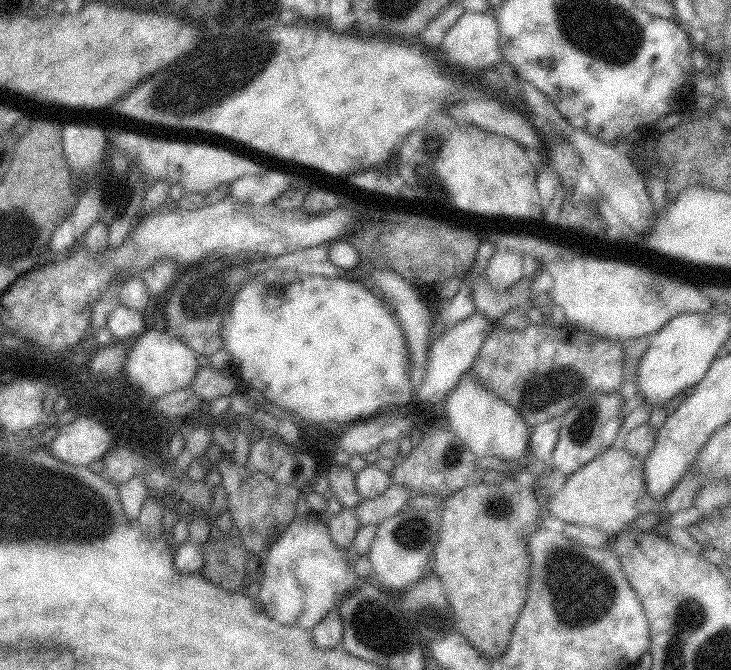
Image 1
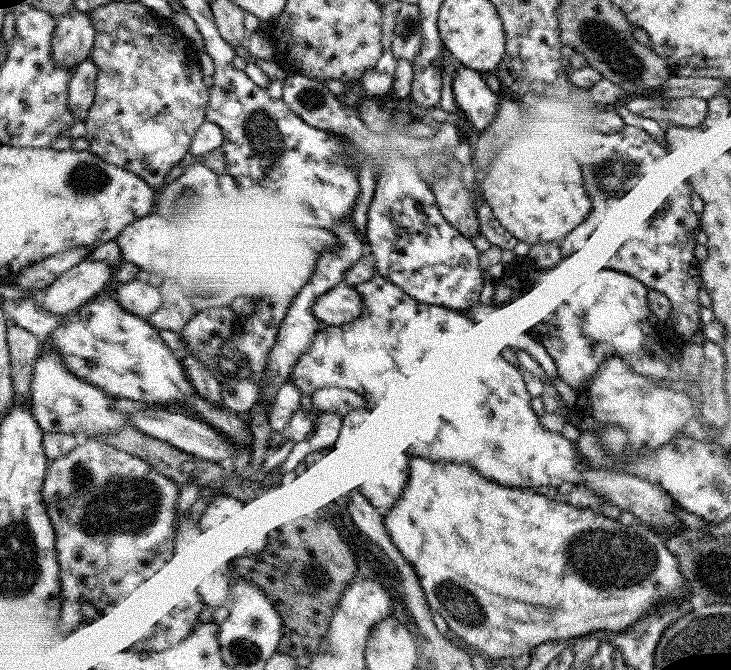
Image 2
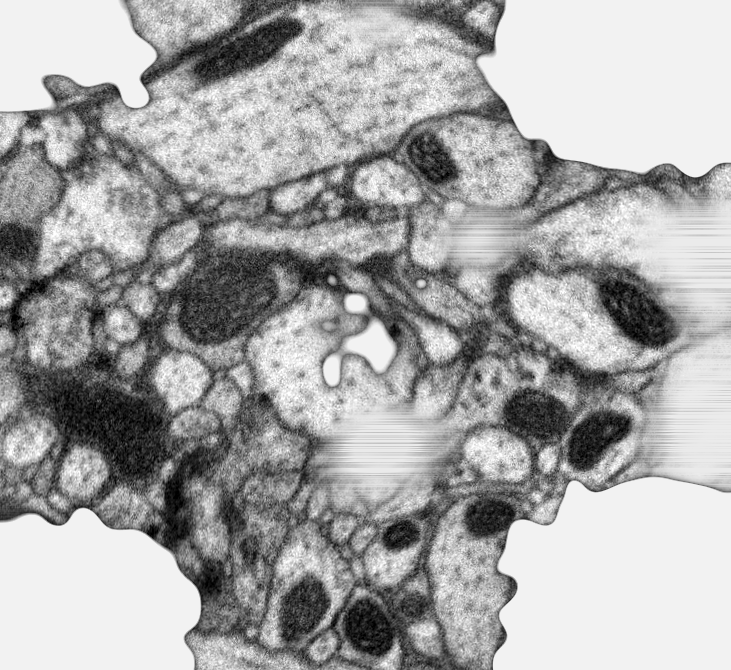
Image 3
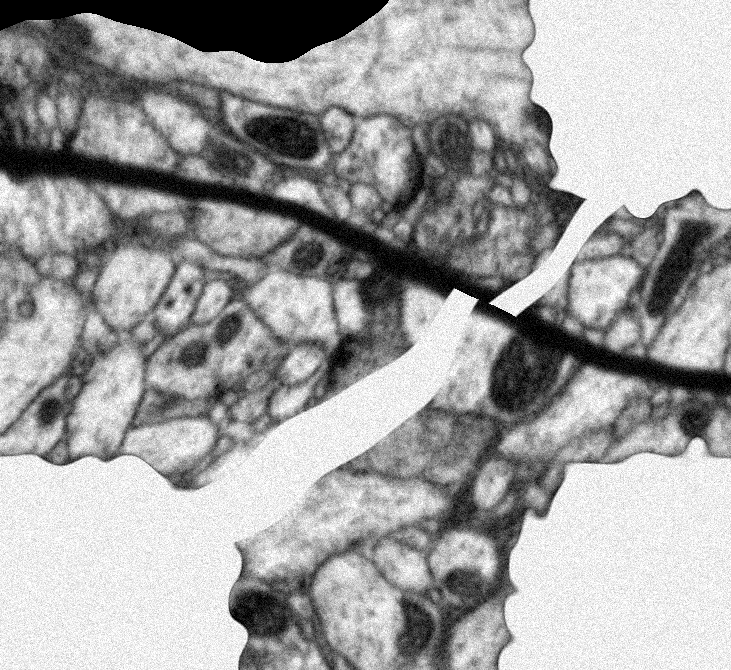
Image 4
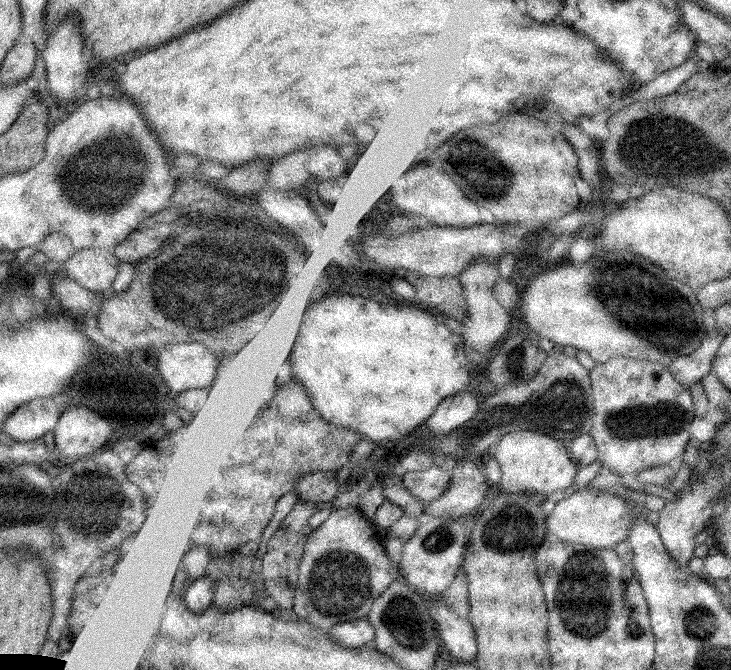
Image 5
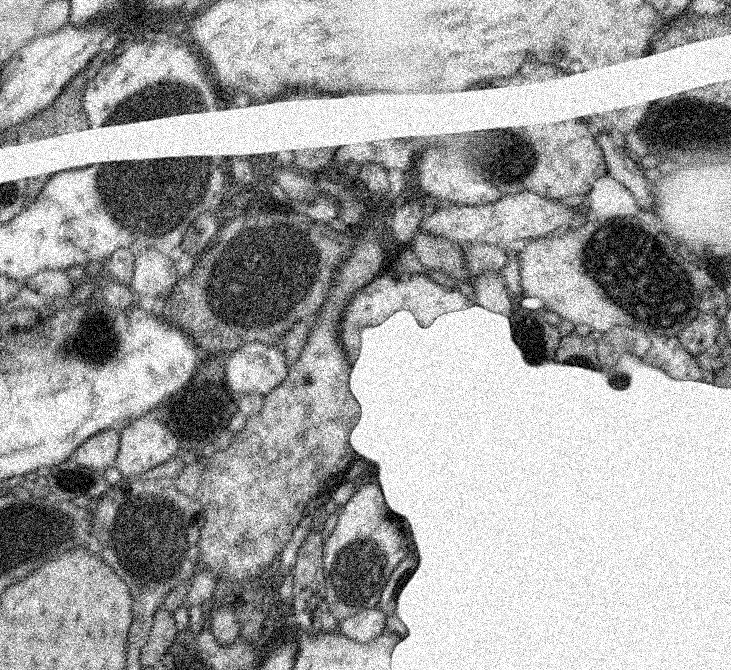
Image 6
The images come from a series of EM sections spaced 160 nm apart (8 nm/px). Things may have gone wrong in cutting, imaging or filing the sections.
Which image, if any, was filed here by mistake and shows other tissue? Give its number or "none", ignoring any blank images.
2

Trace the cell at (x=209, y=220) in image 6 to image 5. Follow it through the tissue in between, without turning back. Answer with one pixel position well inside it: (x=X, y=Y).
(x=140, y=245)

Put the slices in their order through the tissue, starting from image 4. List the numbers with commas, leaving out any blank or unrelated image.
4, 1, 3, 5, 6

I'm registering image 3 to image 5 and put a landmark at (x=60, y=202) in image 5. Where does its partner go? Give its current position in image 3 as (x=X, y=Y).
(x=89, y=231)

